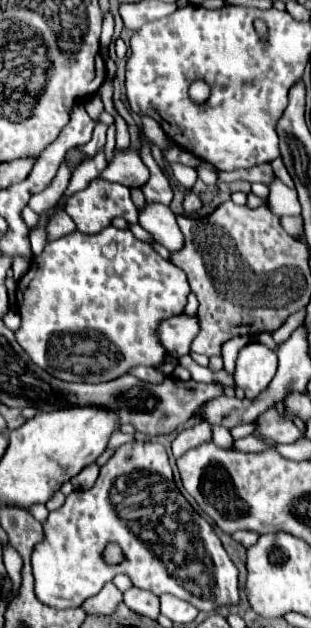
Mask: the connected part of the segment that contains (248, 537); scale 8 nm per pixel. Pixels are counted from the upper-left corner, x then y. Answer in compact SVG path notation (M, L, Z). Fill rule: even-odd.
M238 530L238 532L232 534L232 538L234 538L236 542L240 542L244 548L252 546L252 544L258 540L258 536L260 536L260 534L258 534L258 532L252 532L252 530L242 530L242 532Z

